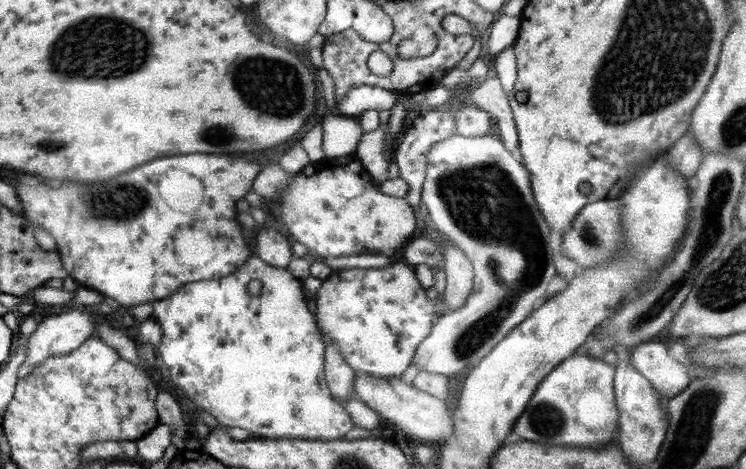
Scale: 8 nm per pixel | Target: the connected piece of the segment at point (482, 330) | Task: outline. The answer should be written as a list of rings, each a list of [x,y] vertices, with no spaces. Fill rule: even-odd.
[[[456,133],[454,136],[442,142],[437,142],[432,146],[427,157],[428,164],[426,167],[426,176],[423,182],[421,198],[424,200],[424,204],[427,206],[426,210],[428,210],[430,218],[432,218],[434,222],[434,228],[436,228],[438,232],[442,232],[444,236],[448,236],[448,242],[446,242],[446,240],[444,240],[444,242],[457,246],[466,253],[468,260],[470,260],[473,266],[474,286],[468,295],[467,301],[462,305],[462,308],[458,308],[458,310],[454,310],[450,313],[444,313],[444,316],[434,321],[430,334],[426,336],[426,339],[416,349],[411,364],[414,364],[418,371],[424,370],[426,372],[449,377],[452,374],[462,372],[464,368],[474,368],[492,349],[494,349],[494,347],[496,347],[496,344],[499,344],[506,337],[508,332],[512,331],[514,327],[518,327],[518,324],[528,319],[530,314],[535,312],[537,305],[545,297],[544,293],[546,292],[548,282],[556,275],[556,269],[552,262],[553,254],[549,243],[551,230],[547,222],[544,221],[543,214],[540,212],[534,200],[530,173],[521,162],[518,162],[514,156],[512,156],[509,150],[506,150],[506,147],[502,144],[500,139],[496,137],[493,138],[492,135],[470,138]]]

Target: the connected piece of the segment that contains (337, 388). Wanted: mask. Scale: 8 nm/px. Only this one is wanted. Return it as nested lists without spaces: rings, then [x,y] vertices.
[[[323,336],[323,342],[326,346],[325,378],[331,393],[342,402],[355,398],[355,390],[353,390],[354,380],[356,380],[355,371],[328,336]]]

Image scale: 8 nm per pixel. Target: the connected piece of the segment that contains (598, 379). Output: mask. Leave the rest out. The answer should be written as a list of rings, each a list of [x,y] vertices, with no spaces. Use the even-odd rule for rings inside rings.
[[[578,352],[565,358],[545,380],[536,388],[536,392],[527,404],[526,410],[513,426],[513,431],[523,440],[538,442],[538,444],[564,444],[564,446],[584,446],[584,448],[600,448],[606,444],[618,441],[619,426],[617,423],[619,412],[615,403],[613,381],[615,365],[605,363],[602,359],[588,356],[588,353]]]

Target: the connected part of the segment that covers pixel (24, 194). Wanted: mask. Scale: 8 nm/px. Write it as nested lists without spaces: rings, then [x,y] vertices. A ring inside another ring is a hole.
[[[188,154],[188,156],[172,156],[172,158],[160,158],[160,160],[152,160],[152,162],[146,162],[142,166],[138,166],[136,170],[130,170],[122,176],[114,176],[110,178],[108,182],[102,182],[102,184],[78,184],[78,182],[64,182],[62,188],[56,188],[55,183],[52,182],[39,182],[36,186],[24,185],[18,182],[8,182],[9,185],[12,185],[19,196],[23,211],[24,218],[28,218],[30,222],[34,225],[42,227],[45,231],[50,233],[50,236],[54,238],[57,244],[57,250],[62,259],[62,264],[68,272],[69,276],[74,278],[76,282],[79,282],[79,286],[86,286],[90,289],[97,291],[100,294],[105,294],[117,300],[123,308],[131,308],[138,306],[138,304],[152,304],[156,300],[160,300],[174,294],[180,287],[186,283],[196,282],[199,280],[210,280],[210,279],[219,279],[228,275],[231,275],[233,272],[236,272],[240,267],[243,267],[243,264],[247,261],[247,258],[254,255],[254,249],[250,248],[244,240],[242,235],[242,225],[237,220],[238,212],[236,210],[236,203],[248,194],[248,191],[251,190],[254,179],[256,175],[261,171],[262,166],[244,158],[244,156],[226,156],[226,154],[220,154],[220,156],[208,156],[208,154]],[[172,170],[182,170],[182,172],[188,172],[190,176],[198,178],[200,186],[194,190],[192,186],[186,188],[186,198],[190,200],[186,204],[186,212],[178,212],[174,210],[164,198],[162,198],[162,192],[160,192],[160,184],[164,182],[164,174],[166,172],[172,172]],[[185,242],[186,245],[186,256],[190,258],[192,264],[184,264],[180,262],[178,254],[176,254],[176,246],[178,243]]]

